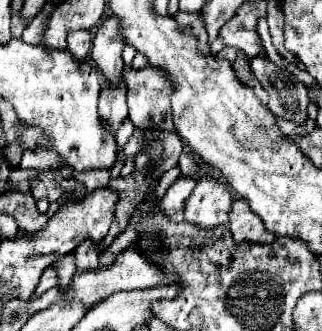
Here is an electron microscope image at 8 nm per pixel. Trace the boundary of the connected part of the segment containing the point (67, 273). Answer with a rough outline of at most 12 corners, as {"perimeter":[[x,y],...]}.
{"perimeter":[[73,255],[55,263],[61,287],[69,287],[75,275]]}

